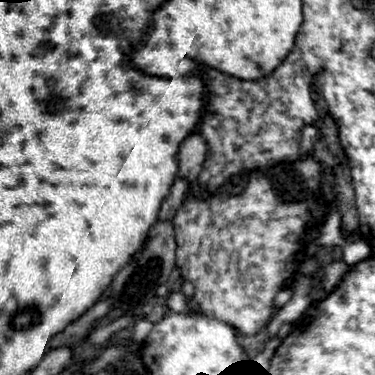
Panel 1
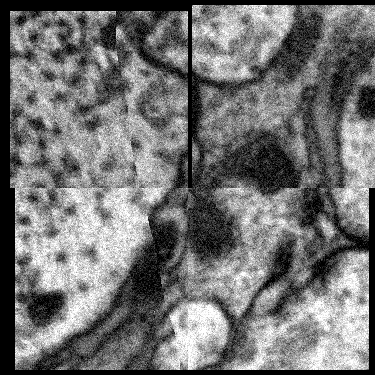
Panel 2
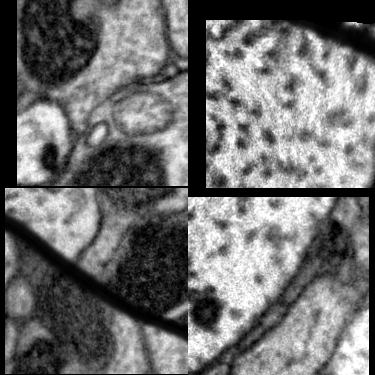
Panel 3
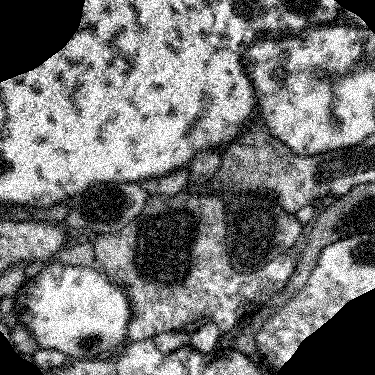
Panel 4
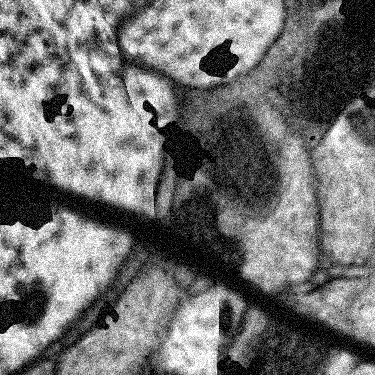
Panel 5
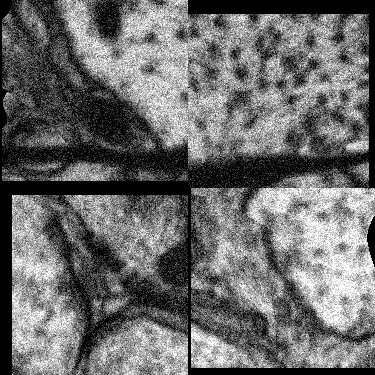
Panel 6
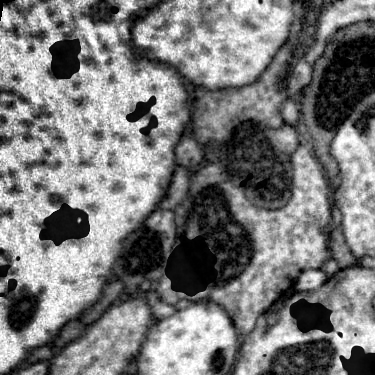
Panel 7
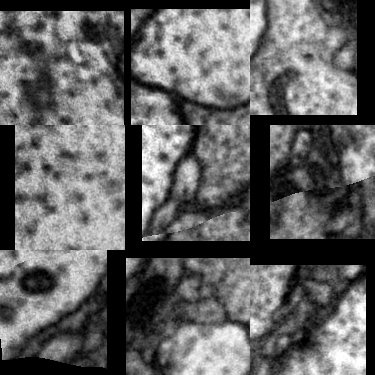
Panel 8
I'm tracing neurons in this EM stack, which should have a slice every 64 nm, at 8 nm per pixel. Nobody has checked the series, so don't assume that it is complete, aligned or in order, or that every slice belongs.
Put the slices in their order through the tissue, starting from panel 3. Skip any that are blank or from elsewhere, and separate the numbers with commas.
3, 5, 7, 4, 2, 6, 1, 8

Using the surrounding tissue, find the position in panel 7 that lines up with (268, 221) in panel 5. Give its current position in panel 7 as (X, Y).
(281, 213)

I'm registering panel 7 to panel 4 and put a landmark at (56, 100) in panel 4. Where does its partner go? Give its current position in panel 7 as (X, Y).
(30, 208)

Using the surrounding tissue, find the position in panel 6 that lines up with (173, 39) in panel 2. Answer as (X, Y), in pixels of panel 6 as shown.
(327, 187)

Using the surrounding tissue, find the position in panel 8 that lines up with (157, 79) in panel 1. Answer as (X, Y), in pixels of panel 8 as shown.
(151, 88)

